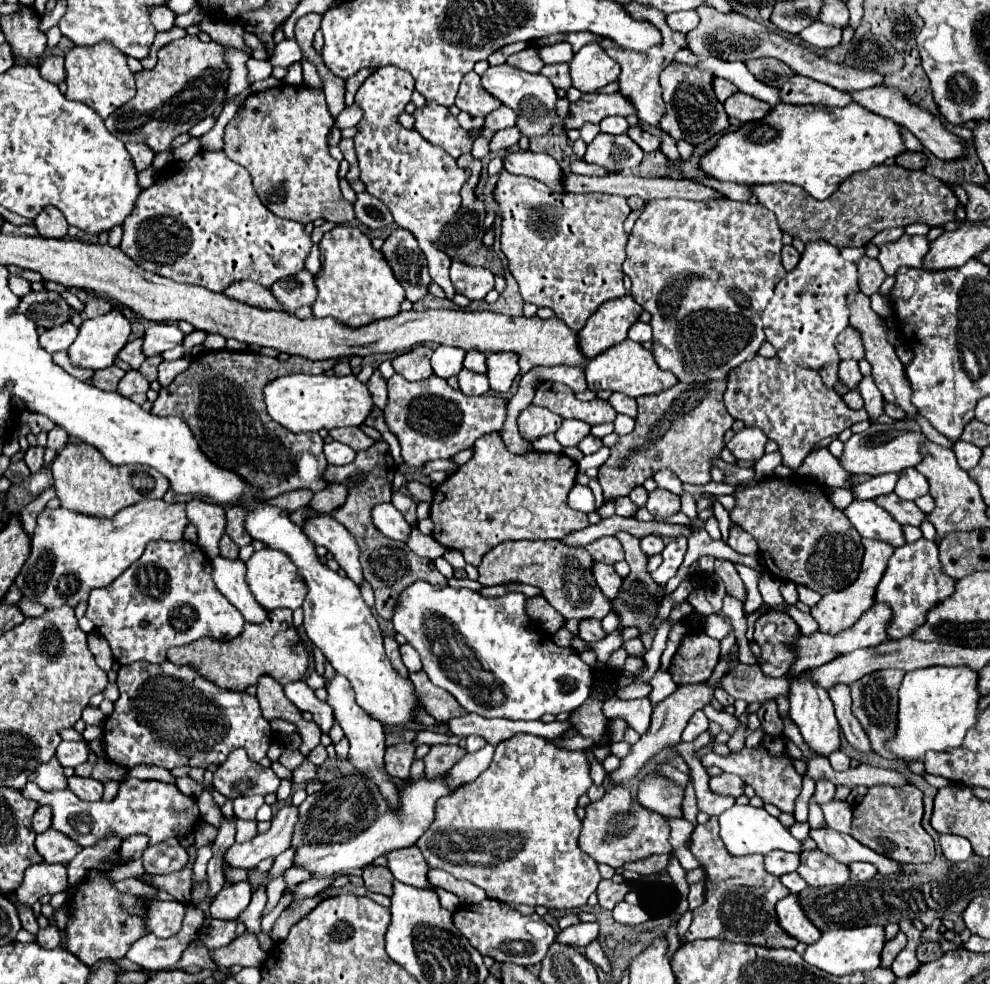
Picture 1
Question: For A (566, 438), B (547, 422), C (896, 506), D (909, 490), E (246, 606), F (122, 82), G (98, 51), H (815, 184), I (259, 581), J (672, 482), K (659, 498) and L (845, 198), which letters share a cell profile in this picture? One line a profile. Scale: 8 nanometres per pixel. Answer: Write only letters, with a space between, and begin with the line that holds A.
A
B
C
D
E
F G
H
I
J
K
L

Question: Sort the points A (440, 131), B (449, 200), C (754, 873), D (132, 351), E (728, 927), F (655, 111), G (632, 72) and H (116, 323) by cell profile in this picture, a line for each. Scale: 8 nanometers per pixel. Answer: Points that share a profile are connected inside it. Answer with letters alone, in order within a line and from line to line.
A
B
C E
D
F G
H

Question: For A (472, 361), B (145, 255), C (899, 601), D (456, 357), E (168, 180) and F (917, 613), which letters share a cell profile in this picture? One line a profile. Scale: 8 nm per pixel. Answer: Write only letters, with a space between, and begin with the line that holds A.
A
B E
C F
D

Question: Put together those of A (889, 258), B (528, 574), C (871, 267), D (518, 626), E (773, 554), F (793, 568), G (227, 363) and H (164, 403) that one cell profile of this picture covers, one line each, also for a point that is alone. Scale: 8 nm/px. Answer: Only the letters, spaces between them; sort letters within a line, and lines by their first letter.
A
B
C
D
E F
G H

